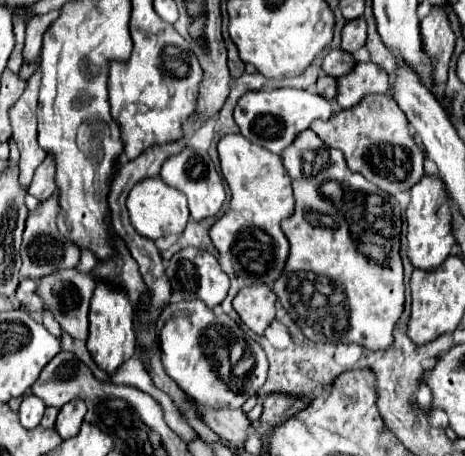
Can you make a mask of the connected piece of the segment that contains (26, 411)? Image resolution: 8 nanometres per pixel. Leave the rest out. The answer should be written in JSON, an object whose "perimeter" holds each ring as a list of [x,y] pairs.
{"perimeter":[[[30,395],[30,397],[26,397],[24,401],[22,401],[22,405],[20,405],[20,423],[26,427],[26,429],[32,429],[32,427],[36,427],[38,423],[40,423],[40,419],[42,419],[42,415],[44,415],[44,409],[46,409],[46,405],[44,405],[44,401],[40,399],[40,397],[36,397],[36,395]]]}

